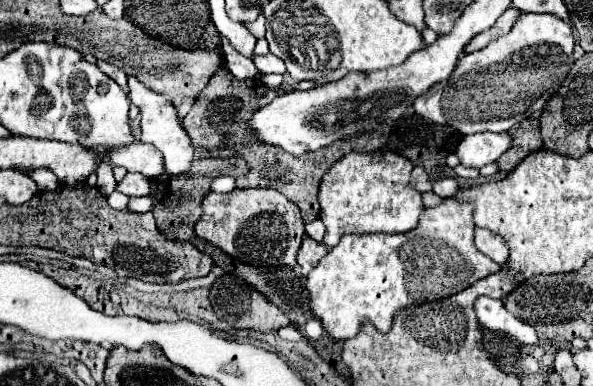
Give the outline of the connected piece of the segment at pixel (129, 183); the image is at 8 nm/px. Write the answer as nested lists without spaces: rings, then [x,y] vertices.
[[[127,173],[115,187],[125,195],[149,195],[149,179],[139,173]]]

